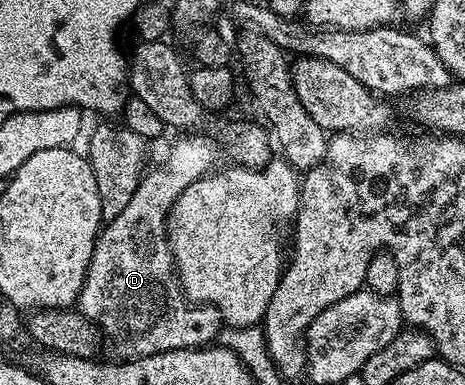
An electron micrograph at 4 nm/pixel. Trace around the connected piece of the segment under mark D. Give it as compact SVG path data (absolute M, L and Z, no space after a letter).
M181 134L177 141L169 148L169 153L165 156L165 161L158 168L150 167L144 173L139 182L139 186L135 190L135 194L131 194L131 202L127 202L127 207L119 214L119 218L108 221L97 233L97 241L95 242L95 250L91 254L91 262L87 266L87 278L83 282L83 290L81 291L81 299L79 301L79 311L82 316L87 317L97 325L100 335L105 336L113 343L114 357L117 358L136 358L138 356L150 356L156 352L170 352L172 348L175 350L183 350L184 348L204 348L212 345L218 339L218 333L223 328L223 321L220 313L211 304L199 304L189 299L181 289L178 283L178 270L175 267L175 259L173 257L172 246L169 244L169 216L175 202L179 198L179 194L183 194L183 190L187 190L187 186L191 186L191 182L202 180L204 176L210 175L214 171L213 163L217 160L217 144L209 136L197 136L201 134Z

